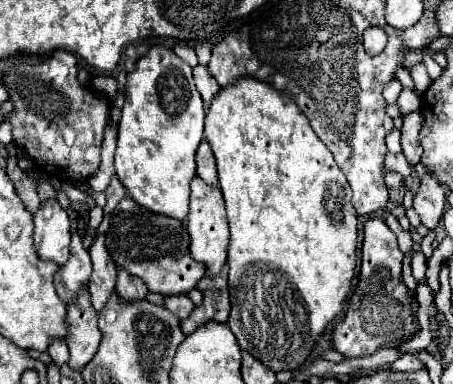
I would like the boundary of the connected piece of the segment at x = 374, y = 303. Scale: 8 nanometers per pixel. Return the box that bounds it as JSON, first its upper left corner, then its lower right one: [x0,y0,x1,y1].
[333,218,415,358]

